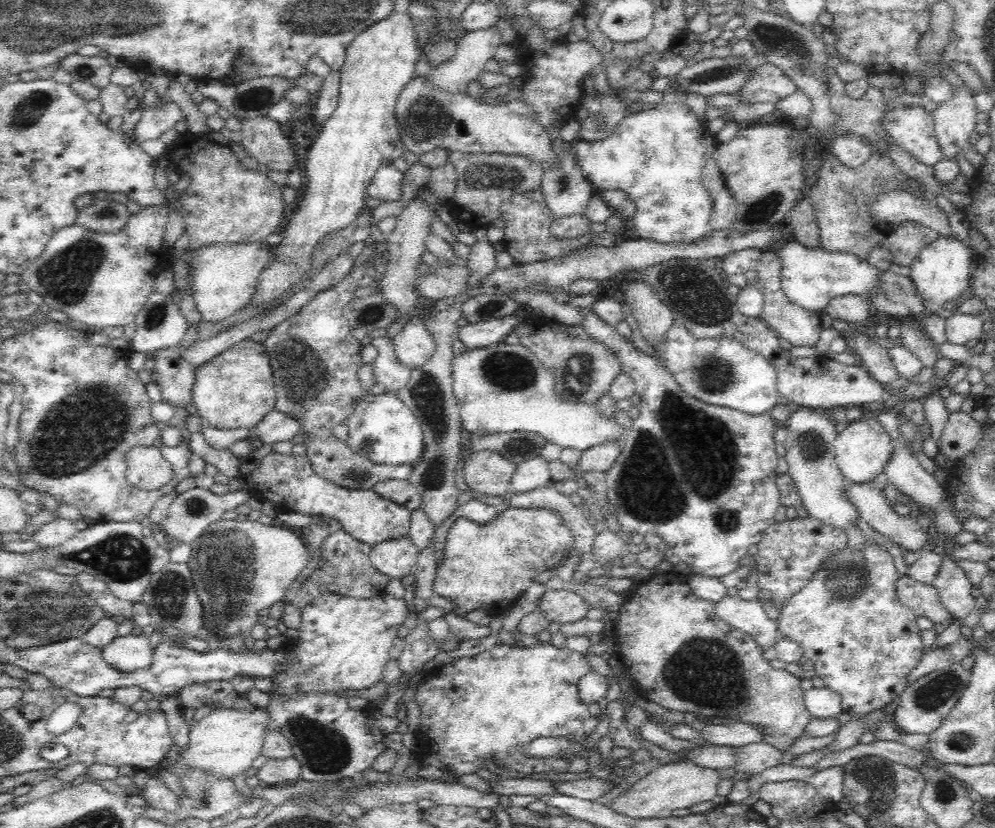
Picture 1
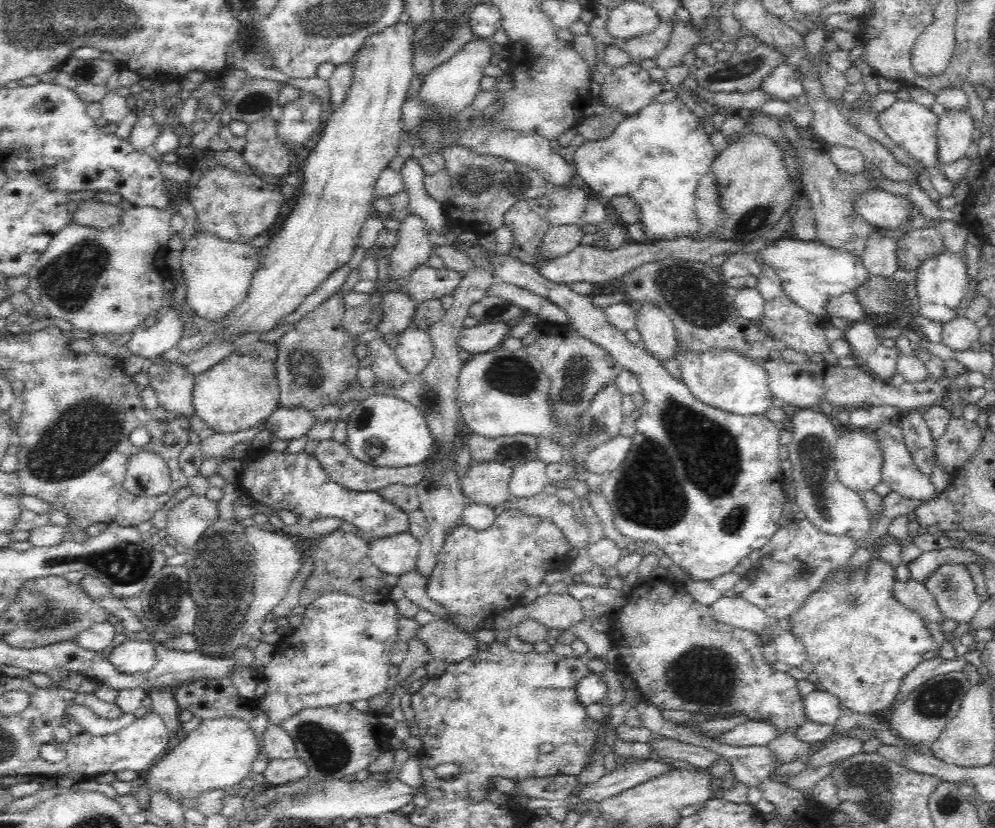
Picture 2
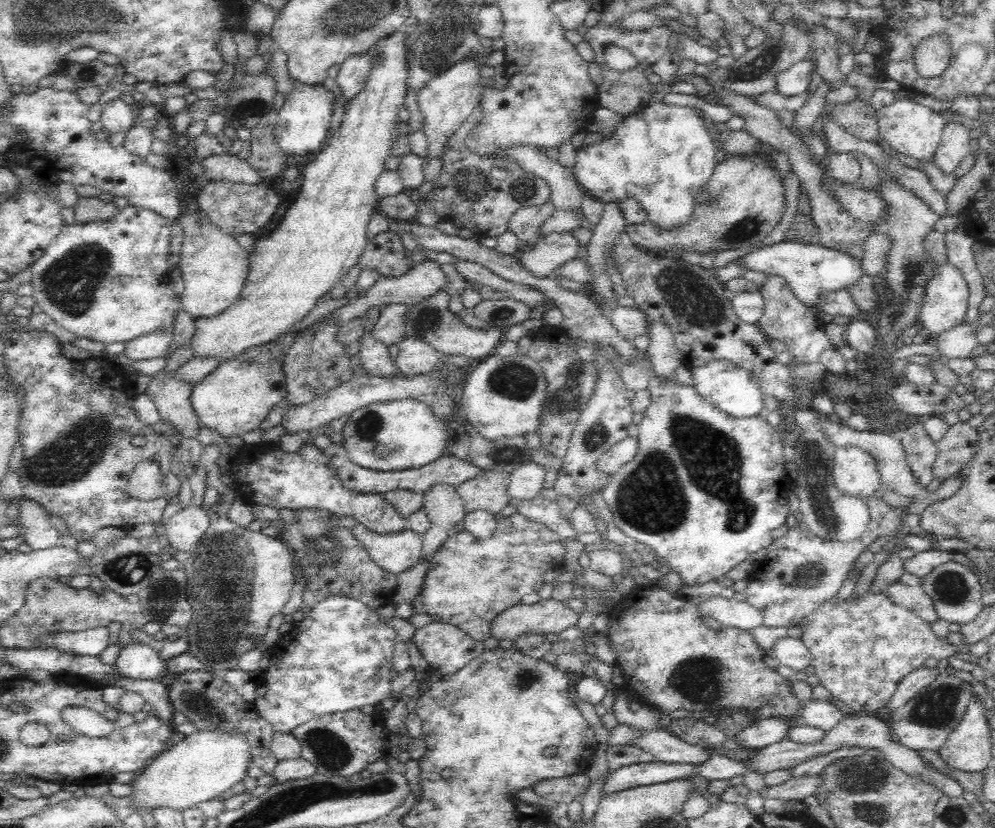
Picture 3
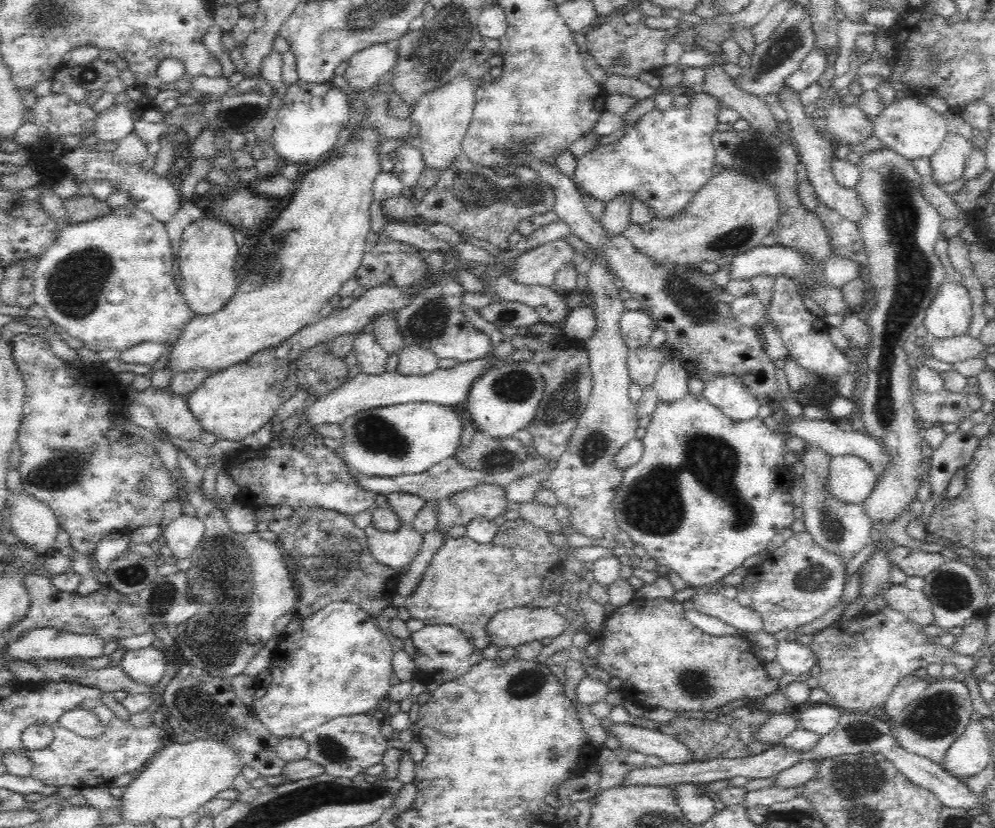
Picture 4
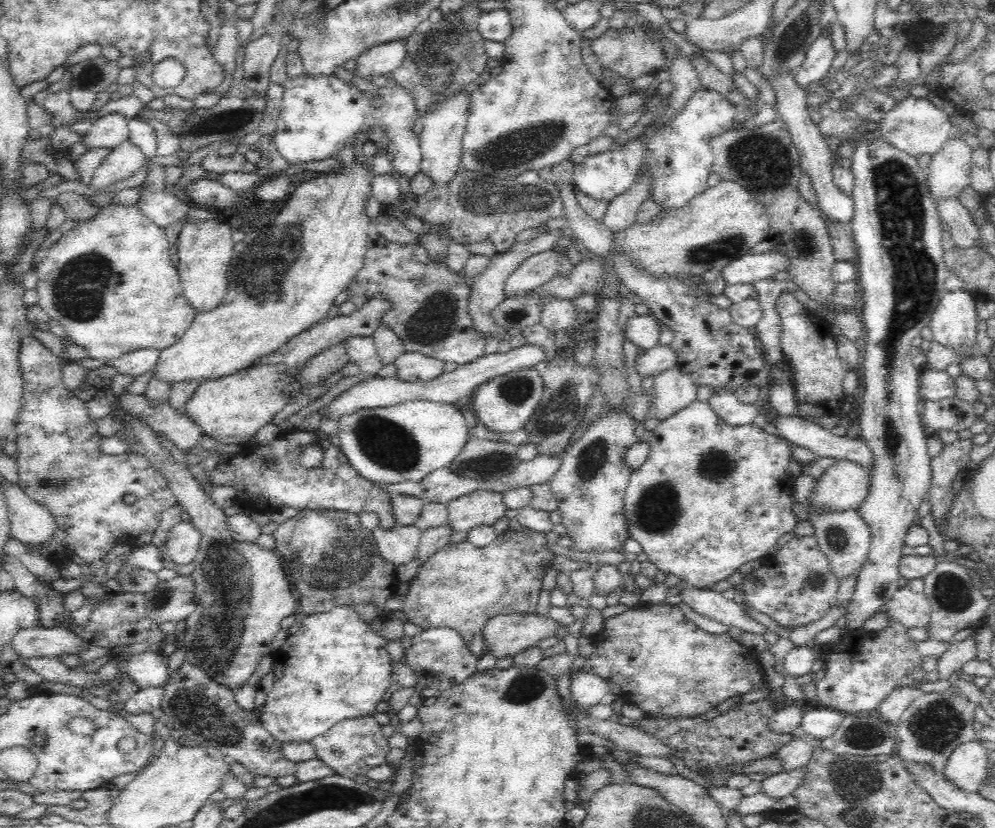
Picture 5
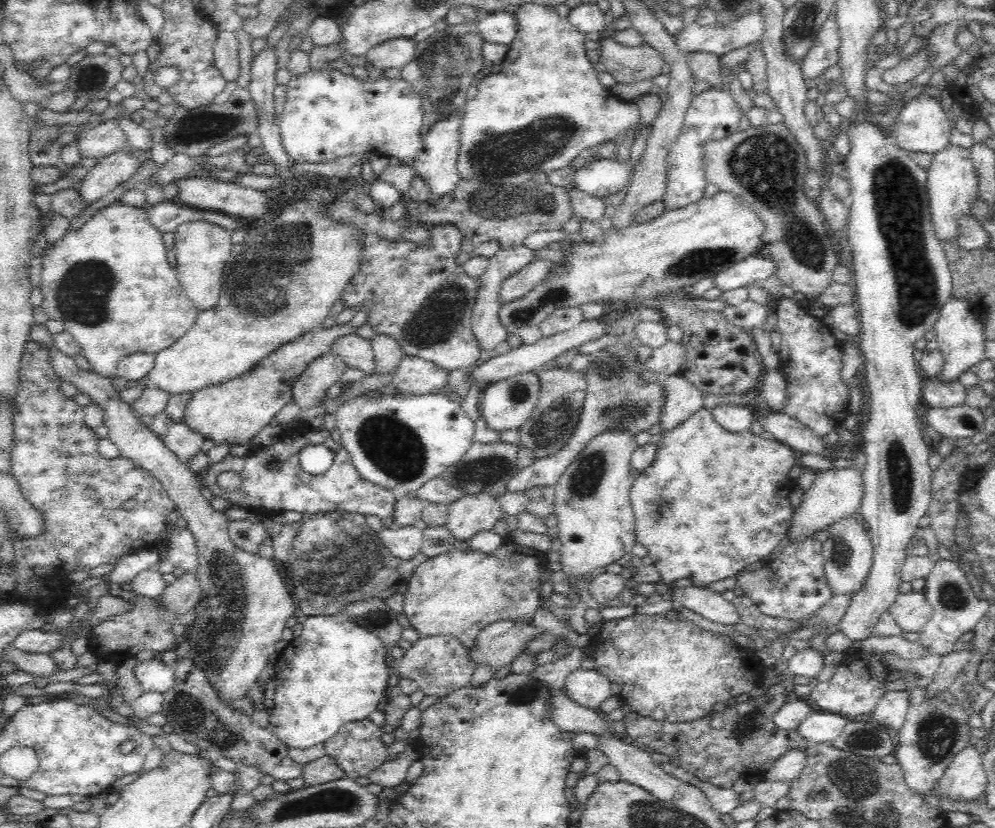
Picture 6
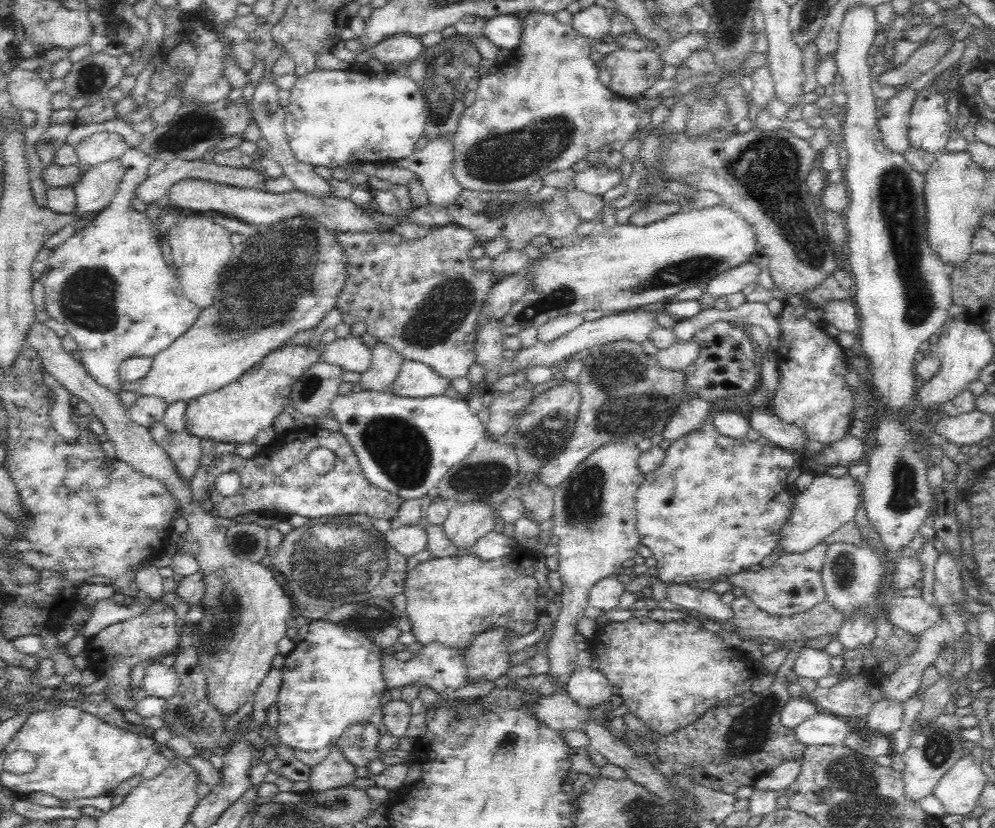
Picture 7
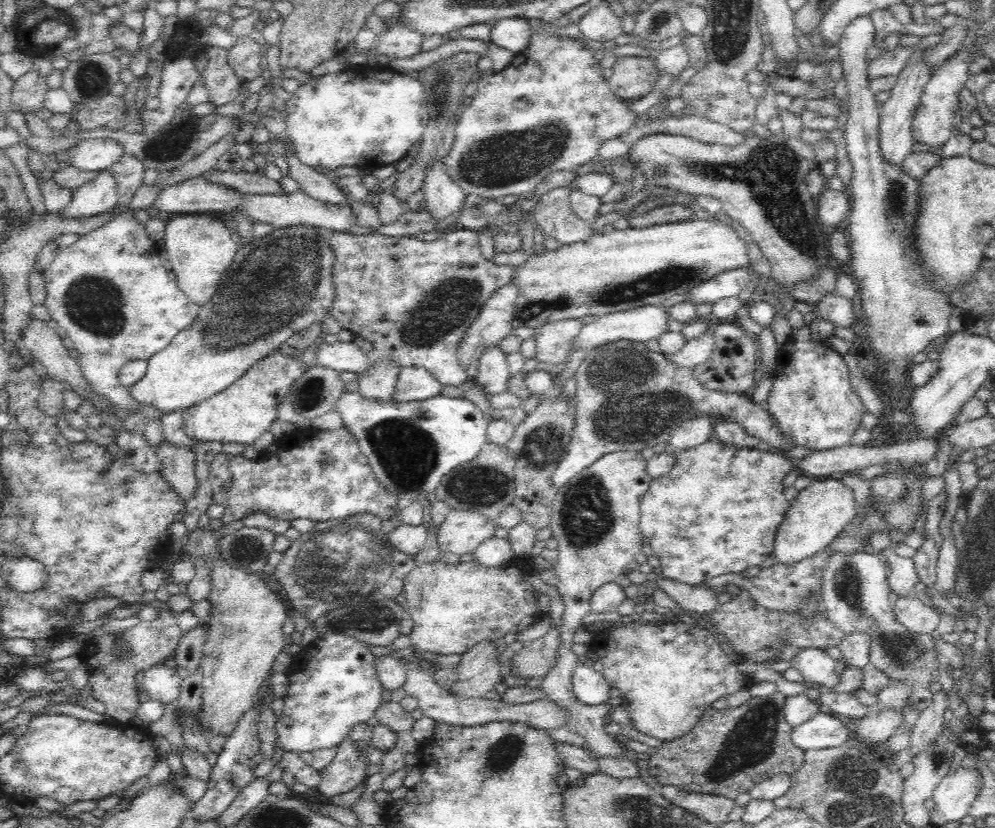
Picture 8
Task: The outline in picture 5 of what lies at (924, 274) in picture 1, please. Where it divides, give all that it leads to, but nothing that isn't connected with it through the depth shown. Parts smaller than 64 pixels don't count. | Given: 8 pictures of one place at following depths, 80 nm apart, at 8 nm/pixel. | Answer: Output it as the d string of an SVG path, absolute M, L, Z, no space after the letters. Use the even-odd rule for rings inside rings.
M946 289L942 300L938 302L938 306L930 318L929 327L932 331L933 340L940 342L940 344L952 345L956 351L962 353L964 359L972 357L967 356L967 354L969 348L976 343L976 330L978 330L976 304L977 302L970 292L964 289L951 292Z

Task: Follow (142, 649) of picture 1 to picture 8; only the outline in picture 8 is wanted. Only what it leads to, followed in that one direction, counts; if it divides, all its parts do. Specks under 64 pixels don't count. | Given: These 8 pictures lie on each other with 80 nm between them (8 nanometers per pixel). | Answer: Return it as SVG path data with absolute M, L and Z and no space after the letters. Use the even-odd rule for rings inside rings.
M160 664L143 674L142 689L148 699L171 704L179 697L181 680L174 669Z

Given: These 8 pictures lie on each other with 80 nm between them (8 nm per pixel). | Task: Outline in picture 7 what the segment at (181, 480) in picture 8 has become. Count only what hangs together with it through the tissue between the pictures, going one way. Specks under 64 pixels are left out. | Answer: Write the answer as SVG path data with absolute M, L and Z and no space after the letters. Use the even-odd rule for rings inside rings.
M162 421L153 422L149 426L151 435L159 445L169 452L170 457L176 463L178 471L190 479L200 466L202 456L202 440L192 435L186 427L181 431L171 431Z

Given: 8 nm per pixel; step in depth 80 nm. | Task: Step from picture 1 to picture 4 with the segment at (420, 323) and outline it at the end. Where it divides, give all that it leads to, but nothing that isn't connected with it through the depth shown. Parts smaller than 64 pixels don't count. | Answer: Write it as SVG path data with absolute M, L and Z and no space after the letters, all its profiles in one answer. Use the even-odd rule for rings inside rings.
M408 343L398 352L397 373L404 376L424 376L438 369L439 358L429 348Z

